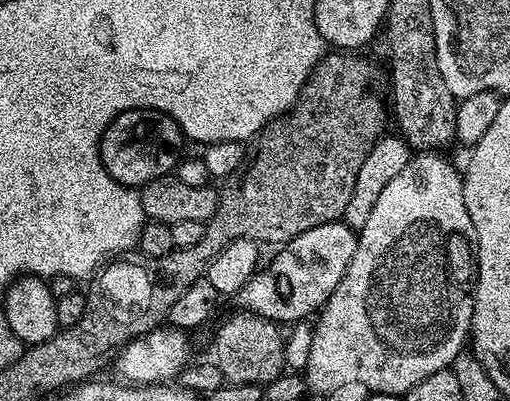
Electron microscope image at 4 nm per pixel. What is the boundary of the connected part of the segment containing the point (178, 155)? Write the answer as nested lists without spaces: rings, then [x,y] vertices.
[[[135,108],[118,114],[110,122],[110,126],[106,126],[106,130],[100,139],[100,161],[106,166],[110,178],[114,178],[127,188],[140,190],[152,180],[160,180],[163,176],[169,175],[180,163],[185,145],[186,137],[184,132],[178,126],[178,122],[174,122],[172,116],[167,116],[166,113],[153,108]]]

